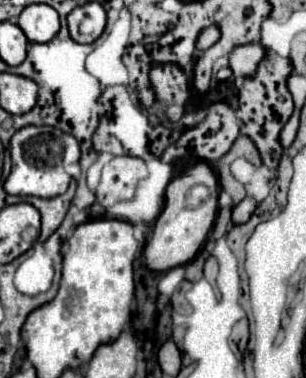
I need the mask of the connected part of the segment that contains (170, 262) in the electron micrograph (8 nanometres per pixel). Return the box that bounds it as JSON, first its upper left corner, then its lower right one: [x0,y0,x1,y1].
[144,163,218,271]

